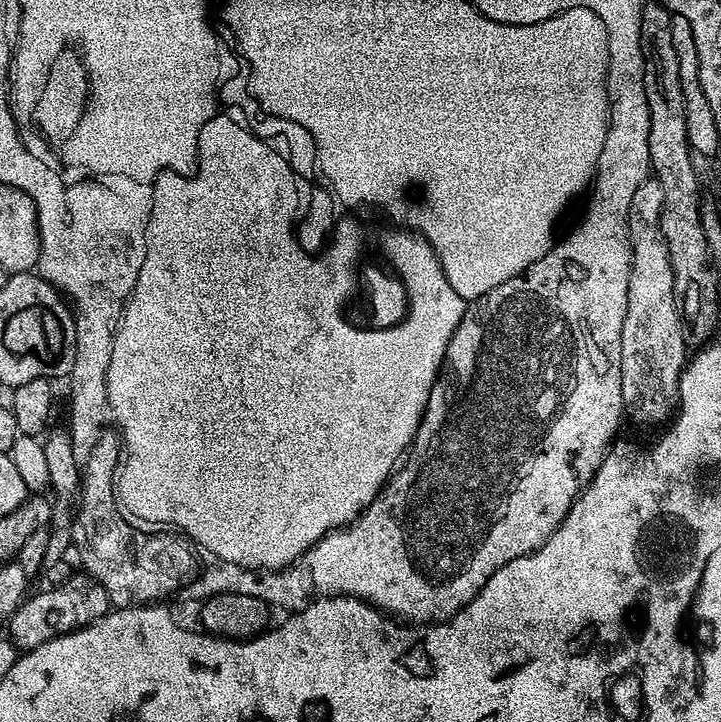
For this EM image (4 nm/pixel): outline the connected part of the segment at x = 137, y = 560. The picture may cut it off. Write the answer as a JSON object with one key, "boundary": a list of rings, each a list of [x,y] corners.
{"boundary":[[[104,431],[94,454],[82,468],[82,487],[75,509],[72,543],[84,563],[83,571],[106,590],[116,608],[136,608],[140,604],[160,604],[183,589],[197,571],[197,553],[187,536],[176,530],[145,530],[126,522],[116,505],[112,485],[122,459],[122,448],[113,433]]]}

